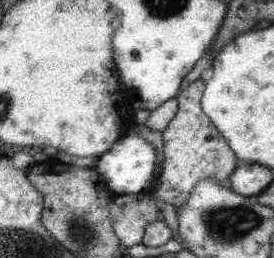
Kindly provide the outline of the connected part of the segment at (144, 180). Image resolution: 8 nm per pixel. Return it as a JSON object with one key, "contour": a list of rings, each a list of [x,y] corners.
{"contour":[[[132,124],[129,125],[130,130],[126,130],[124,136],[112,146],[109,152],[101,154],[95,168],[98,174],[105,178],[110,190],[114,190],[116,195],[138,195],[138,192],[146,191],[146,188],[152,182],[154,166],[156,166],[156,152],[154,152],[154,148],[146,140],[136,136],[136,132],[132,130]]]}

